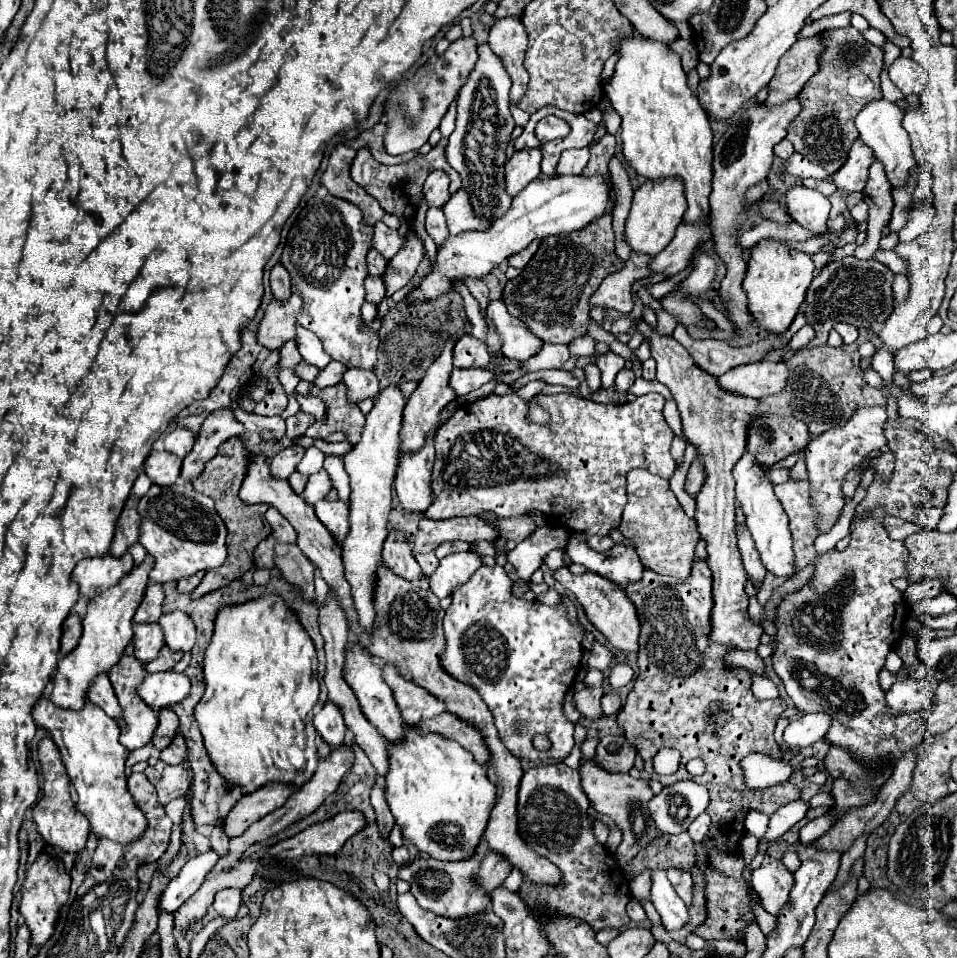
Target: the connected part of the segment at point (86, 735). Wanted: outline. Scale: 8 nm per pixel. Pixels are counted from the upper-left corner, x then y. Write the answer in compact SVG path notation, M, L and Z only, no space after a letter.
M45 694L35 702L31 714L33 720L41 724L55 740L71 784L79 794L77 808L83 816L87 816L93 832L121 844L131 844L133 840L141 838L147 820L143 812L135 808L133 798L127 790L125 760L129 756L129 750L119 742L117 722L91 702L87 702L81 710L65 710L55 706Z

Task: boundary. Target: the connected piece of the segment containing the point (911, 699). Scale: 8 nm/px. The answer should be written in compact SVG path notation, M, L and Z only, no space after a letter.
M903 680L903 682L895 682L887 694L885 694L885 704L891 710L893 716L899 714L909 714L909 712L919 712L931 706L933 696L935 696L935 688L937 688L937 680Z

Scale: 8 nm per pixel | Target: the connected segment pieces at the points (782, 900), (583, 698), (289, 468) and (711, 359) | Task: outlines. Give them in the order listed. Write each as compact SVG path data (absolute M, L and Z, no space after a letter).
M777 860L771 864L761 864L753 872L751 880L753 890L761 898L761 906L773 916L779 916L779 912L789 904L789 892L793 884L793 874Z
M587 668L585 680L589 680L589 688L575 694L577 710L586 719L598 720L603 716L603 710L601 710L601 696L603 696L601 680L603 680L603 674L595 668Z
M291 446L281 450L273 460L271 460L271 472L275 478L289 478L295 472L295 466L303 458L303 448Z
M689 334L681 336L679 344L683 344L689 350L697 366L701 366L705 372L713 376L721 376L729 368L761 360L767 354L767 348L761 348L759 344L733 348L723 340L693 340Z

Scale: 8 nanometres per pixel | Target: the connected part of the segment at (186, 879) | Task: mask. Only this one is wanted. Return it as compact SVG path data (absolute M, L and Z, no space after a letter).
M213 850L189 860L181 868L177 878L169 882L169 888L165 888L165 896L161 896L161 912L177 912L179 906L199 890L217 860L219 854L215 854Z

